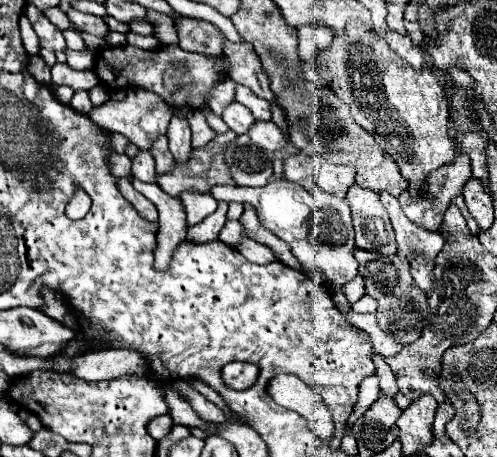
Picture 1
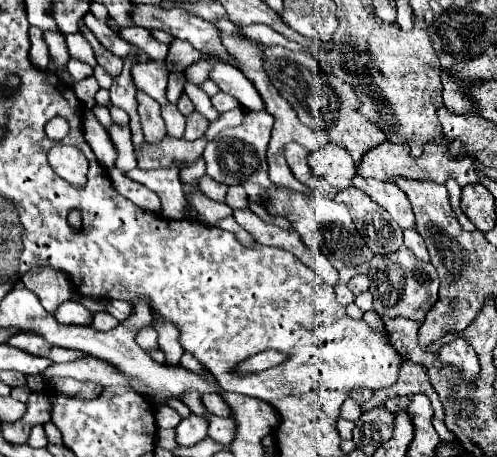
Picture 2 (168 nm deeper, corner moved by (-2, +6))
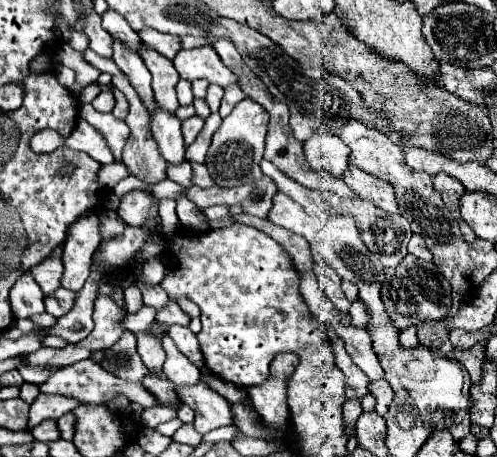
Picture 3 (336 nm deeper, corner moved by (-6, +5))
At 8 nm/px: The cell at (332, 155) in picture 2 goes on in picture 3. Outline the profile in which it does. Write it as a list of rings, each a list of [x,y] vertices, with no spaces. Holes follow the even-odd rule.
[[[318,131],[308,141],[304,141],[304,155],[314,169],[322,169],[340,177],[348,167],[348,153],[350,149],[342,139],[332,133]]]

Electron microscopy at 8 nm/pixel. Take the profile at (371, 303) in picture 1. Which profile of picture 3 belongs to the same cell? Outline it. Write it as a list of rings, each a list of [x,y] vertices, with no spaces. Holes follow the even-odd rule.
[[[354,301],[348,309],[350,317],[352,317],[352,325],[354,327],[366,327],[366,321],[368,321],[368,311],[364,307],[362,301]]]

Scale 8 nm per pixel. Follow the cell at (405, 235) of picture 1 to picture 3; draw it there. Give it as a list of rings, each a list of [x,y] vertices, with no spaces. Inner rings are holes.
[[[348,165],[342,179],[360,199],[370,199],[370,201],[374,201],[374,205],[378,205],[380,209],[384,209],[388,213],[400,213],[396,197],[394,197],[394,187],[390,187],[390,183],[386,183],[386,181],[378,179],[376,175],[370,175],[354,165]]]

